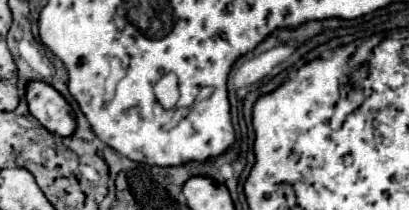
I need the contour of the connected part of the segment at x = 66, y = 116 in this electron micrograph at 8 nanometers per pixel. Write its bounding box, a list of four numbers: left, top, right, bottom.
[26,81,76,137]

